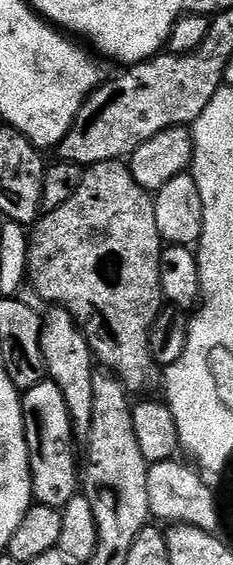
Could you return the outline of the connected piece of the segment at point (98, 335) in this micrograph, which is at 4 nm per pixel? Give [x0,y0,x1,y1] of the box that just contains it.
[28,160,164,394]

